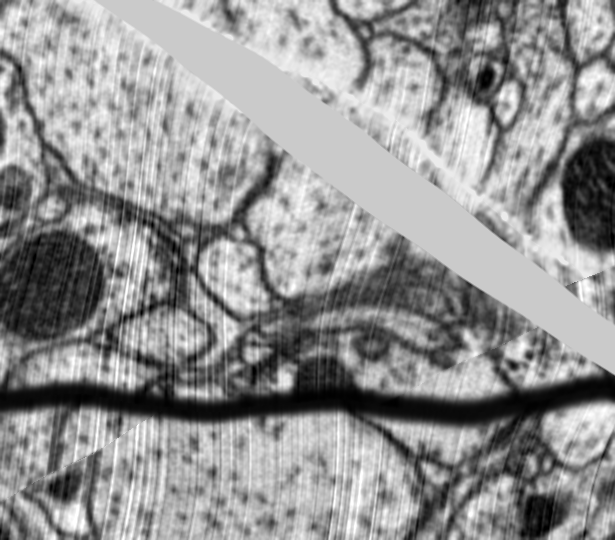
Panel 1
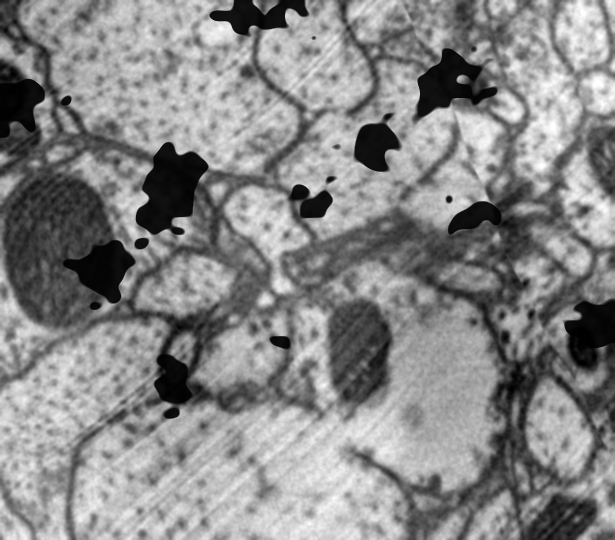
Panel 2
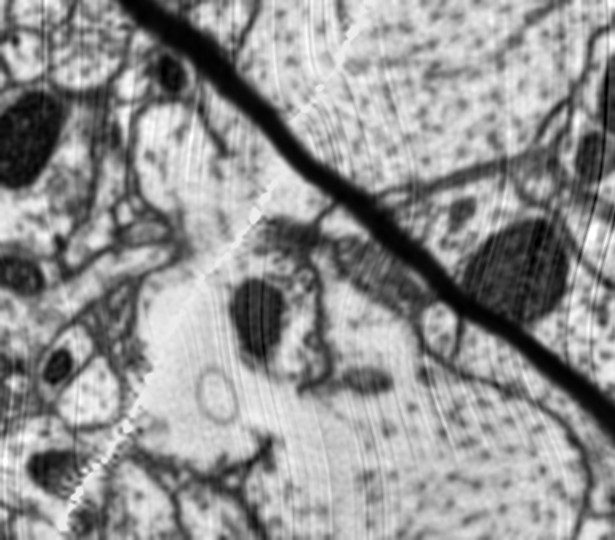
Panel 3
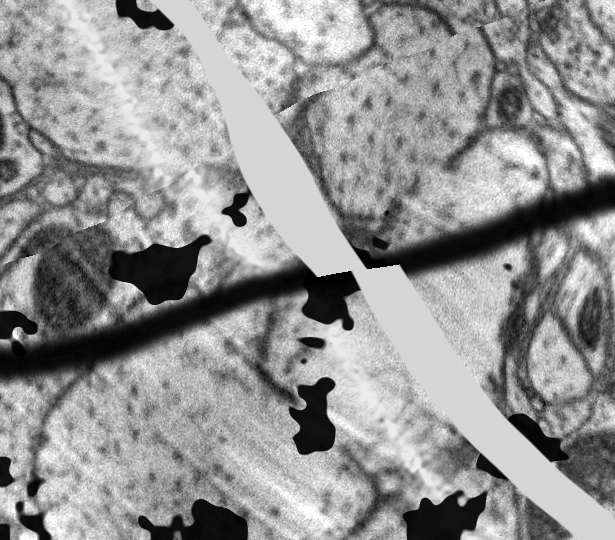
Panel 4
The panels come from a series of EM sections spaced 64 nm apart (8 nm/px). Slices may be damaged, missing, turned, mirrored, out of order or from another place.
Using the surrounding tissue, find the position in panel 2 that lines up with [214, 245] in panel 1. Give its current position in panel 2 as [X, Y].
[245, 193]

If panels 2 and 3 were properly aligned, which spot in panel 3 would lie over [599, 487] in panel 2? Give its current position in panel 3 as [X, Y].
[42, 451]

